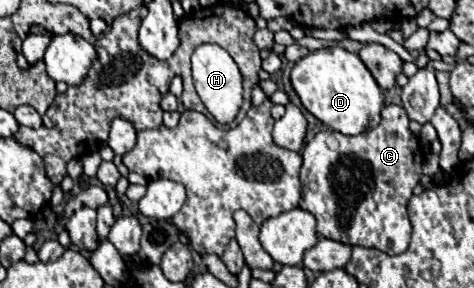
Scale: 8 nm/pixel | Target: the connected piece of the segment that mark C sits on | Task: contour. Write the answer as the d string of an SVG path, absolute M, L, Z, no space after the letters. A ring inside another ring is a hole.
M384 106L382 122L358 136L344 136L336 130L318 132L302 150L302 198L300 208L310 212L318 222L318 234L330 240L338 240L350 246L378 248L386 254L402 254L410 244L410 220L406 204L412 196L412 188L422 176L422 158L416 158L420 148L418 138L408 128L408 114L402 106Z

